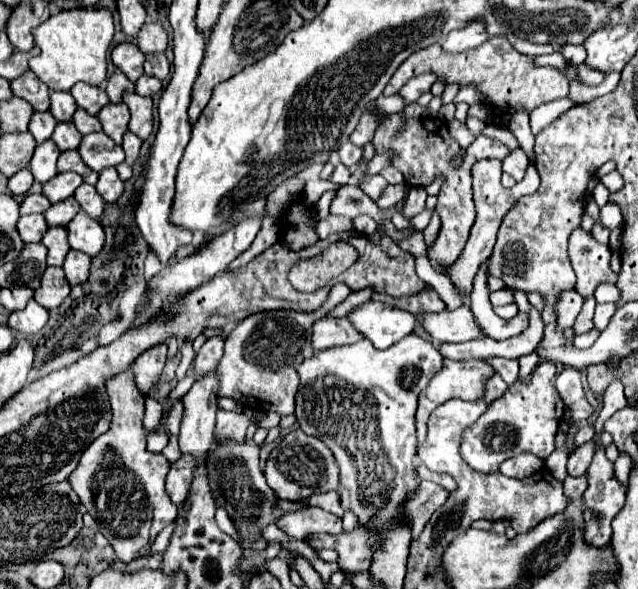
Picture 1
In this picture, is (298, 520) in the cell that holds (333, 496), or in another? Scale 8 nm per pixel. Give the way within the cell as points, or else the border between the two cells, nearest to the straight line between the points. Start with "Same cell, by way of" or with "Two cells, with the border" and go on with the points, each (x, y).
Two cells, with the border (308, 504), (310, 506), (322, 507), (323, 509), (325, 509), (325, 511), (334, 513), (335, 515), (338, 515), (340, 518), (342, 518)

